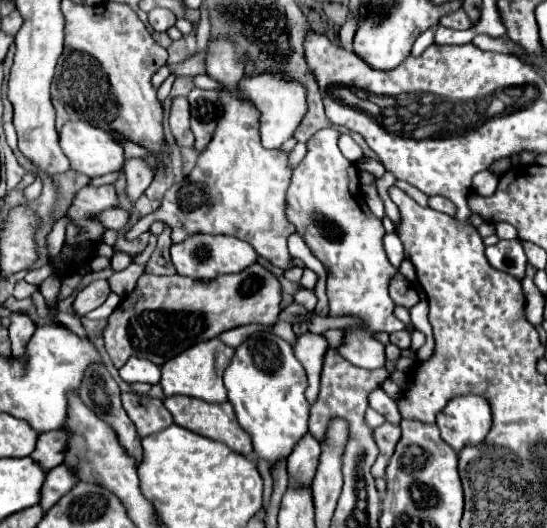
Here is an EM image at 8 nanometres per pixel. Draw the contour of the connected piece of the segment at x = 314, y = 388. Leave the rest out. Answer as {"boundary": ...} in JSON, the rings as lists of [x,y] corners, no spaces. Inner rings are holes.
{"boundary":[[[302,334],[296,336],[294,342],[294,354],[296,358],[302,362],[306,374],[308,374],[308,390],[306,390],[306,398],[310,400],[310,404],[314,404],[316,396],[318,396],[318,388],[320,388],[320,370],[322,370],[322,360],[324,354],[328,350],[328,342],[322,340],[320,334]]]}

